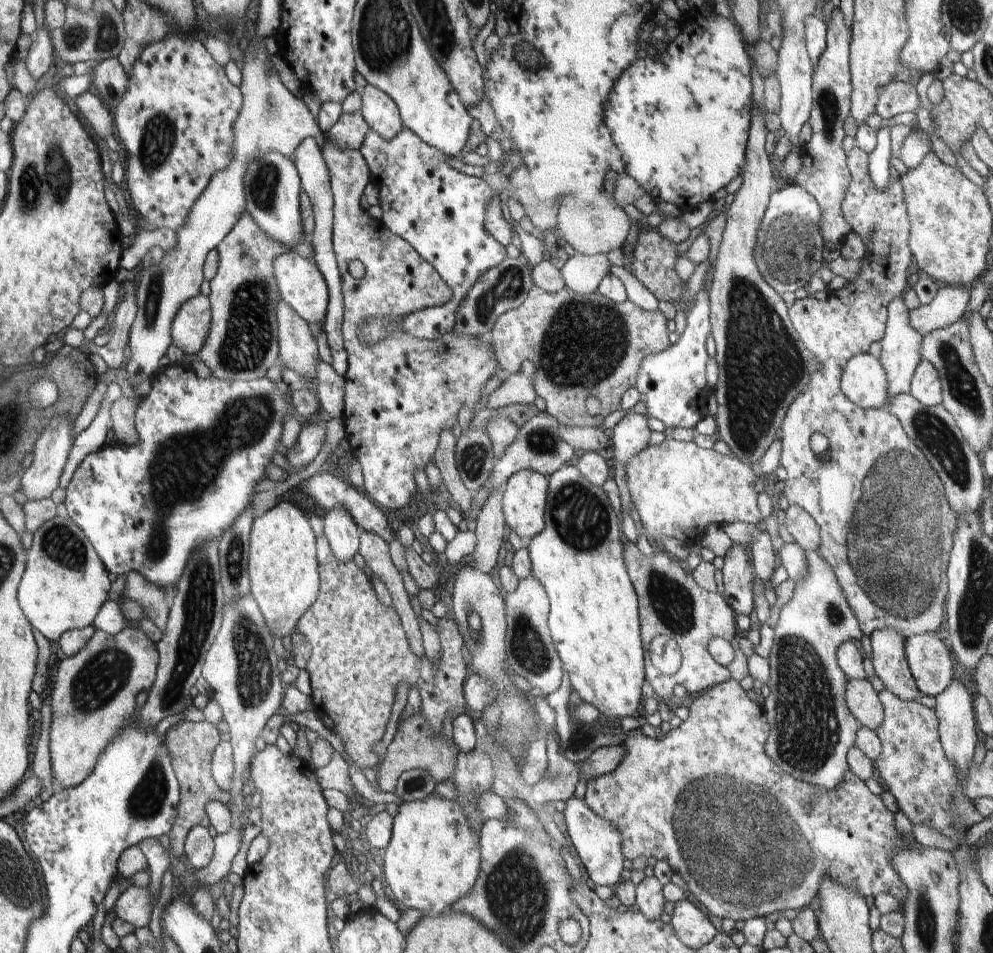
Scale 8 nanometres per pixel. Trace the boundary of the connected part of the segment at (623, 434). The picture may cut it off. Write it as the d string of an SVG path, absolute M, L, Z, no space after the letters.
M628 412L620 422L609 431L611 452L608 455L614 466L614 480L619 488L621 512L634 517L633 504L626 484L626 466L640 454L650 441L648 416Z

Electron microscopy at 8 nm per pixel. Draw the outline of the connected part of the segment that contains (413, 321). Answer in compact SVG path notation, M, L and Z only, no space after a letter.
M406 126L392 140L384 140L382 136L378 136L376 131L370 128L359 151L369 168L370 174L374 179L378 178L380 180L380 182L376 182L376 186L378 186L379 192L379 205L383 212L380 221L384 231L394 233L411 244L414 250L438 272L442 280L450 287L452 294L446 304L426 307L404 316L397 324L397 328L414 338L438 340L442 334L452 331L455 327L456 308L458 308L460 301L466 298L472 290L472 286L488 270L496 268L502 260L506 260L506 247L496 242L484 226L488 202L490 202L490 198L494 198L494 190L481 177L470 176L453 168L449 161L457 159L456 156L448 156L434 146L422 142Z

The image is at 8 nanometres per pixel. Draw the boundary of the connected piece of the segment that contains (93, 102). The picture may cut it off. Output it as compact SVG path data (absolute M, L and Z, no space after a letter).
M90 91L76 97L76 106L83 114L84 120L98 133L100 138L106 140L110 134L115 134L114 117L110 109L104 106L100 97Z

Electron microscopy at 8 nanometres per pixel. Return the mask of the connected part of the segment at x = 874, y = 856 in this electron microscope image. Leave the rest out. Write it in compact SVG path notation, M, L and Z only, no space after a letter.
M731 678L706 690L704 694L692 700L688 719L682 721L679 727L671 729L662 740L648 737L637 729L624 733L626 739L622 741L621 745L626 748L626 754L624 754L622 762L618 764L614 772L588 780L584 802L594 814L598 814L600 818L606 818L608 822L612 822L618 828L621 851L625 859L634 860L638 856L644 855L646 858L656 859L657 862L666 860L671 870L680 874L684 879L688 885L688 891L714 916L718 916L722 920L724 918L734 920L738 925L753 918L764 918L771 912L782 912L786 908L797 910L806 908L806 906L815 906L820 892L820 880L822 880L822 876L828 875L838 884L842 884L844 888L855 890L864 898L870 896L876 898L878 894L891 894L899 901L904 900L908 894L906 886L892 866L892 856L904 848L904 840L894 826L895 814L890 812L884 806L882 799L868 790L866 783L850 770L844 774L844 780L834 790L826 790L826 788L812 786L792 778L766 756L764 748L769 730L770 727L761 704L752 701L740 683Z

